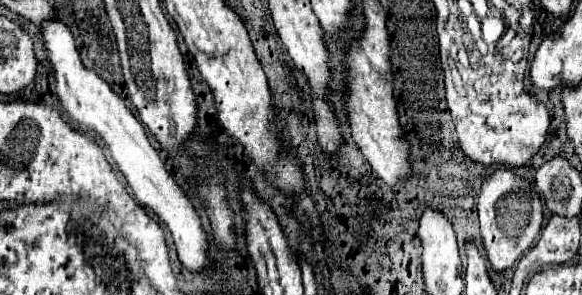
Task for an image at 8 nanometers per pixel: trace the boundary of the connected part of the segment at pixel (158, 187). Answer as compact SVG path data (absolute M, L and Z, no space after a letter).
M62 21L42 23L40 33L42 33L44 47L48 51L48 59L56 75L56 89L58 89L58 97L64 111L74 121L90 127L106 141L112 153L112 159L116 161L118 169L126 177L136 199L144 207L154 211L160 217L160 221L172 231L180 263L192 273L206 271L206 267L210 265L210 255L208 255L210 243L202 229L200 217L194 209L194 203L188 197L188 193L180 189L180 185L174 181L172 173L166 171L164 161L160 159L158 151L150 145L142 123L132 115L132 111L124 105L124 101L110 89L110 85L102 77L98 77L94 71L84 69L78 49L74 45L74 37Z

